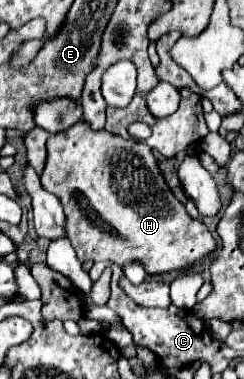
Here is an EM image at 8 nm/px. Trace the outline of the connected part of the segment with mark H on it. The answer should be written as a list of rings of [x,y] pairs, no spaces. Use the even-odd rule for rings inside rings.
[[[81,121],[63,133],[51,135],[47,147],[49,157],[41,173],[41,185],[61,201],[67,217],[67,237],[81,261],[113,261],[121,267],[139,261],[145,271],[153,275],[183,269],[215,249],[215,239],[207,227],[199,219],[189,217],[185,207],[173,197],[159,173],[151,149],[143,141],[123,139],[107,131],[93,131]]]

